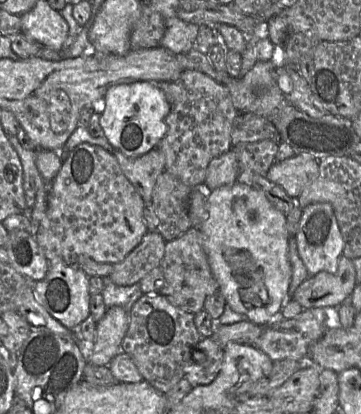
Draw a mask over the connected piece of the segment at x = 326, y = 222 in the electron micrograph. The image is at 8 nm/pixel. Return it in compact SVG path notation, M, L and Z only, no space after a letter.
M313 203L302 210L296 241L299 256L310 275L321 271L336 273L338 260L343 255L344 240L329 203Z

